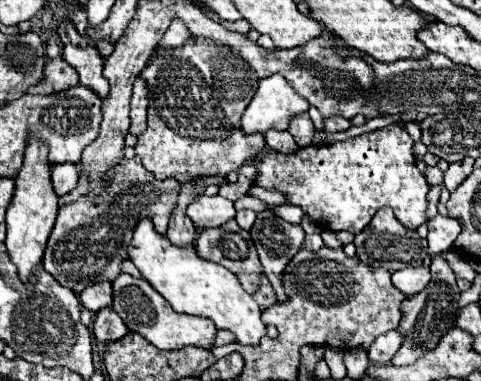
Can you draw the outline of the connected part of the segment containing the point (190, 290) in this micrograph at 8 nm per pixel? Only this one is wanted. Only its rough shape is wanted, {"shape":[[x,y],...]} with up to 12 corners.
{"shape":[[136,224],[128,258],[176,312],[238,344],[266,336],[256,300],[192,244]]}

